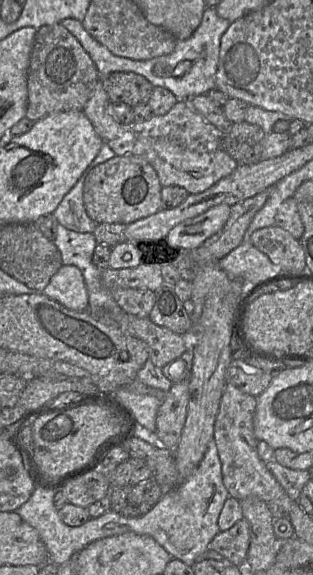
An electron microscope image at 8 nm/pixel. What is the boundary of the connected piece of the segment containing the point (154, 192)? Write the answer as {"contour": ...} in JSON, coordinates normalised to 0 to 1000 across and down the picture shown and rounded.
{"contour":[[[367,270],[288,296],[265,323],[265,351],[278,374],[307,388],[403,391],[511,365],[514,329],[495,296],[457,275]]]}

